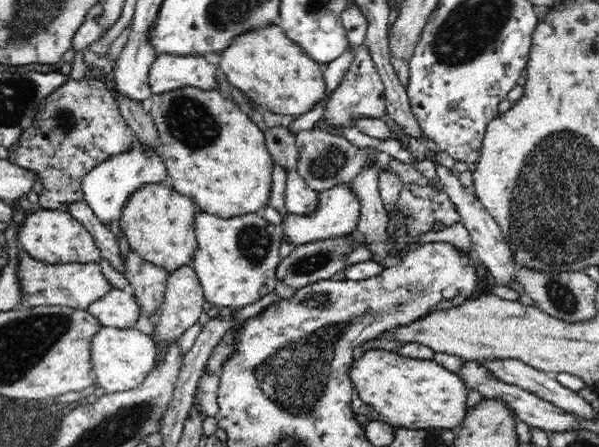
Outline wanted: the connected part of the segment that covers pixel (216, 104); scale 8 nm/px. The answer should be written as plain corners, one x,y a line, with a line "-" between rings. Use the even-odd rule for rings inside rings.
172,89
153,94
148,114
157,126
161,143
160,155
166,171
173,179
173,187
185,197
190,197
201,211
228,220
230,217
257,213
269,204
272,190
272,156
269,154
264,132
255,124
240,105
223,97
218,89

